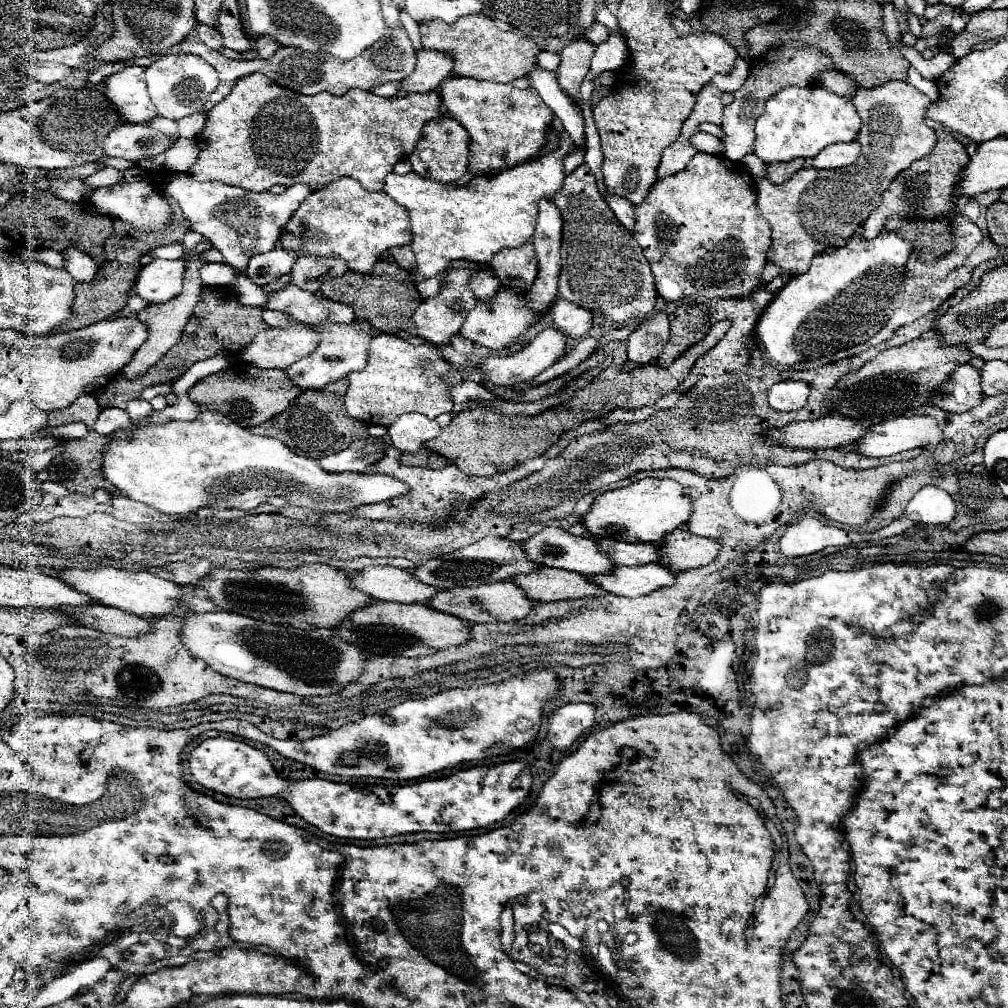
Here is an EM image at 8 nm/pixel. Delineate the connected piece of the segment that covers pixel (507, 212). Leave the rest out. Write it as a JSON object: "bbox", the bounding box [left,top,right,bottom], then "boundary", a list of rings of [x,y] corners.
{"bbox":[383,149,565,277],"boundary":[[[557,149],[497,175],[475,177],[459,189],[453,189],[451,183],[445,185],[421,179],[417,173],[389,173],[385,177],[383,191],[389,193],[393,201],[409,209],[413,225],[411,249],[417,257],[415,269],[423,277],[433,277],[443,273],[451,261],[465,259],[473,263],[489,263],[497,251],[527,243],[535,231],[537,201],[547,195],[553,197],[561,189],[565,179],[563,157],[565,153]]]}

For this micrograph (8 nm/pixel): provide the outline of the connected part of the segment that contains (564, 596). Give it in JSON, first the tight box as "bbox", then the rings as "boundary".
{"bbox":[515,567,601,601],"boundary":[[[545,567],[537,573],[517,575],[515,583],[533,601],[567,601],[601,595],[601,589],[597,587],[597,583],[589,581],[589,577],[565,569]]]}

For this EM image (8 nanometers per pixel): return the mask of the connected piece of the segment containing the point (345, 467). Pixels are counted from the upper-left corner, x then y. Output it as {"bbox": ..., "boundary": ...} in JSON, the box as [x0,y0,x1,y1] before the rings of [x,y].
{"bbox":[319,437,377,473],"boundary":[[[373,437],[357,439],[347,449],[323,457],[319,463],[331,473],[345,473],[345,471],[365,473],[373,463],[377,463],[375,443],[377,443],[377,439],[373,439]]]}

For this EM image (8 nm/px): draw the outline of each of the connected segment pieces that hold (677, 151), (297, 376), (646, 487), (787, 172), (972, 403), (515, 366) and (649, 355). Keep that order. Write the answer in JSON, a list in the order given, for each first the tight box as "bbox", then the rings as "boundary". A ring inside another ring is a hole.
[{"bbox":[657,139,697,177],"boundary":[[[677,139],[675,143],[671,143],[663,155],[661,155],[661,165],[657,169],[657,177],[667,177],[667,175],[675,175],[677,171],[681,171],[691,157],[697,153],[697,149],[687,141],[687,139]]]},{"bbox":[285,321,373,389],"boundary":[[[353,321],[349,325],[325,323],[325,327],[317,325],[315,329],[323,335],[317,351],[313,355],[293,363],[289,369],[285,369],[285,373],[301,389],[319,389],[319,387],[325,387],[329,383],[335,383],[339,379],[347,377],[351,371],[361,371],[361,367],[365,367],[365,363],[367,363],[367,343],[373,337],[369,333],[369,327],[371,325],[365,321]]]},{"bbox":[583,477,693,543],"boundary":[[[647,477],[647,479],[637,481],[637,483],[631,483],[629,487],[601,493],[595,499],[591,511],[583,517],[583,523],[589,529],[589,533],[593,533],[595,537],[603,537],[605,535],[607,539],[627,541],[627,543],[661,543],[667,533],[671,533],[673,529],[677,529],[679,525],[683,525],[683,523],[689,521],[691,509],[693,509],[691,497],[687,497],[683,493],[683,487],[677,481],[673,481],[673,479],[651,479],[651,477]]]},{"bbox":[767,159,805,183],"boundary":[[[791,159],[787,163],[769,163],[767,165],[767,179],[771,183],[785,183],[803,165],[805,165],[805,159]]]},{"bbox":[931,365,985,413],"boundary":[[[959,365],[953,377],[931,393],[931,405],[937,405],[949,413],[965,413],[977,407],[985,399],[981,391],[981,375],[971,365]]]},{"bbox":[479,327,567,387],"boundary":[[[549,327],[545,331],[541,331],[523,351],[507,355],[507,357],[487,357],[479,363],[479,375],[481,375],[481,383],[491,383],[491,385],[499,385],[499,387],[513,387],[517,383],[527,383],[533,377],[537,377],[541,371],[545,371],[547,367],[551,367],[565,351],[567,345],[567,337]]]},{"bbox":[627,313,669,365],"boundary":[[[655,313],[645,319],[637,331],[627,337],[627,357],[637,365],[649,365],[663,351],[669,339],[669,319],[665,313]]]}]

